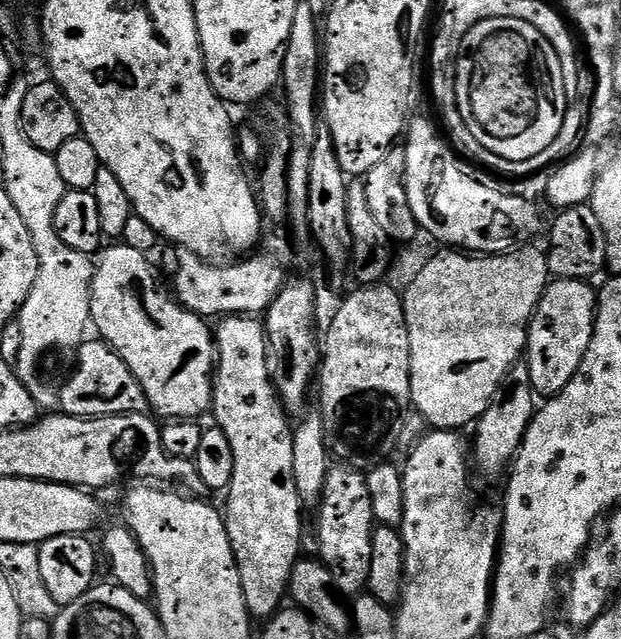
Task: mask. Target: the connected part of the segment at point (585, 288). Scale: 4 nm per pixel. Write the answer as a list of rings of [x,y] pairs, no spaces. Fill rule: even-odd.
[[[553,279],[541,295],[533,319],[529,322],[529,341],[523,361],[531,373],[531,385],[541,397],[552,397],[575,377],[597,320],[598,292],[594,284],[583,279]]]

